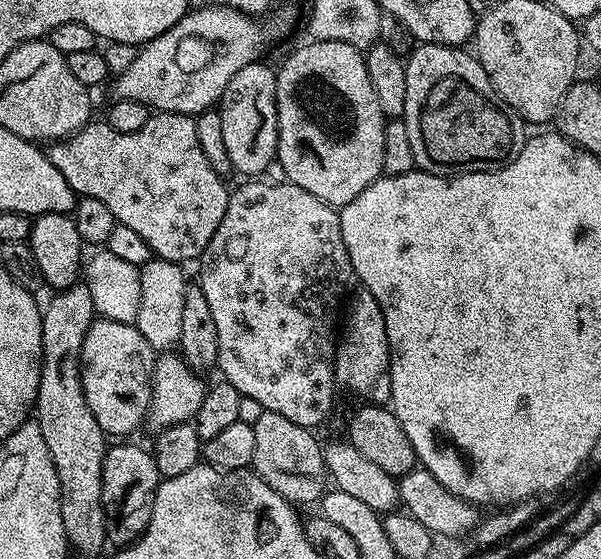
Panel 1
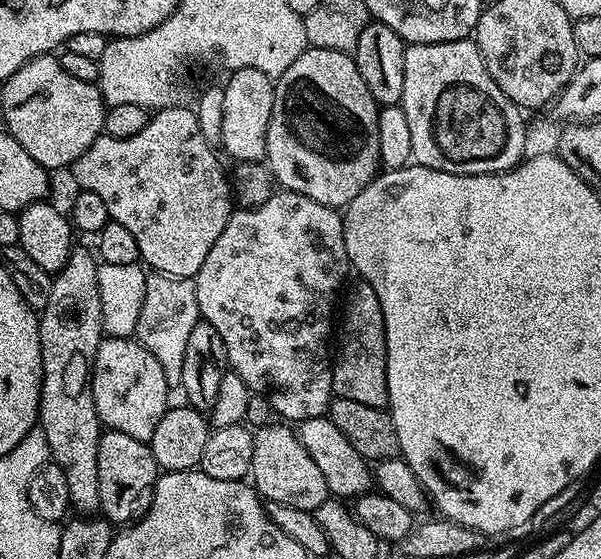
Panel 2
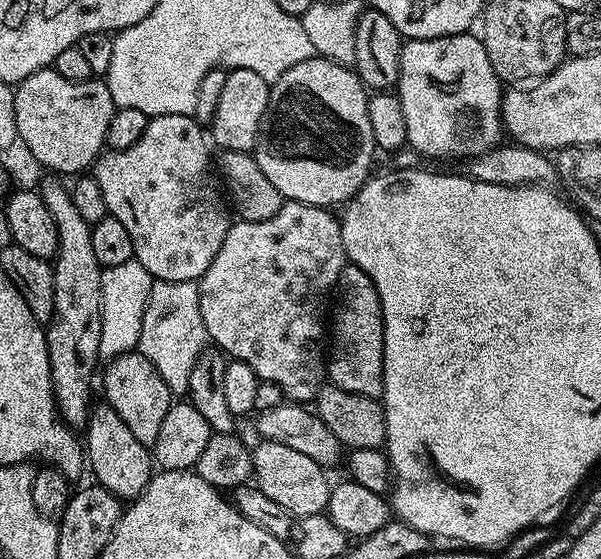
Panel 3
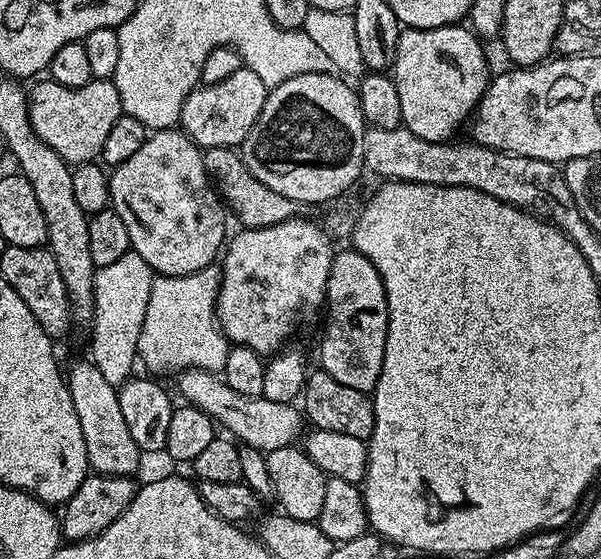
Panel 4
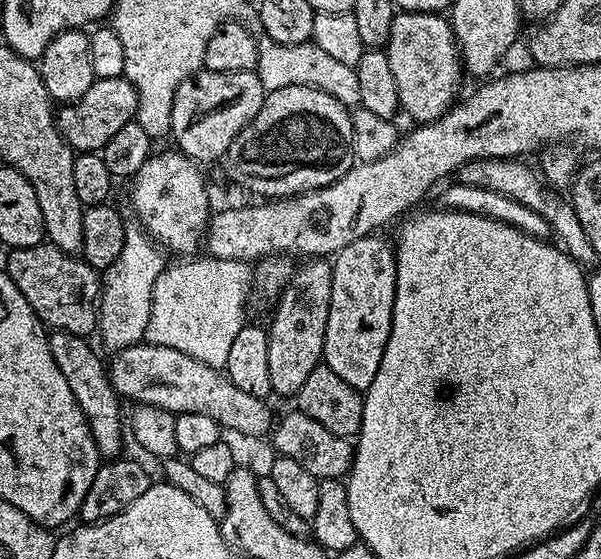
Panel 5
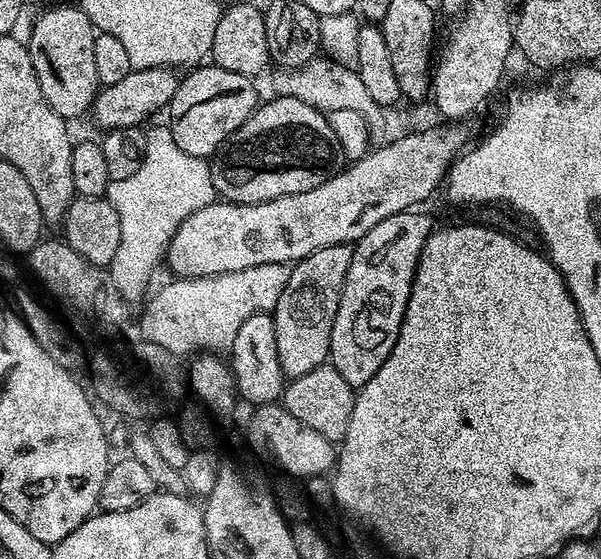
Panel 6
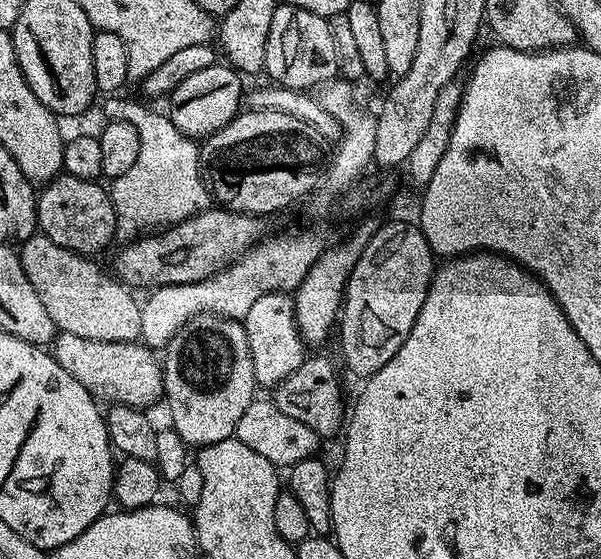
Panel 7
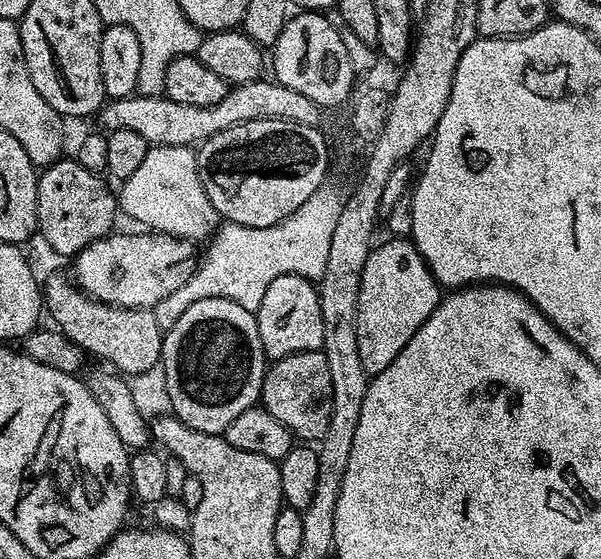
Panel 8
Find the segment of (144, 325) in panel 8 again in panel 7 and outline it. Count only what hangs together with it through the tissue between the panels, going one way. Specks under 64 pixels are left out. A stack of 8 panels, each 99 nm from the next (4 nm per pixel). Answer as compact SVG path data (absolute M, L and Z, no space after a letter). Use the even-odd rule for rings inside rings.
M33 234L23 241L19 249L20 261L26 270L26 278L30 278L30 286L38 294L42 306L46 306L46 314L54 318L60 332L69 332L78 338L86 338L94 342L124 342L131 344L141 339L142 314L141 301L136 300L137 293L121 282L111 271L103 272L95 263L95 259L71 252L43 234Z

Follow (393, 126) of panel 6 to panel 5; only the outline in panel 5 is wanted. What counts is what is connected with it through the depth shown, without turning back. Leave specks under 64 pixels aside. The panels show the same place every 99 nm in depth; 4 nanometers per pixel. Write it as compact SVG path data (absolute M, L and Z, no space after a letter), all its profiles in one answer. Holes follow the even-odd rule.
M264 38L259 41L258 62L254 69L260 77L265 93L282 90L282 86L310 86L326 90L338 102L345 106L359 105L358 74L355 68L338 62L332 55L324 53L322 46L307 42L298 45L280 45L278 42Z

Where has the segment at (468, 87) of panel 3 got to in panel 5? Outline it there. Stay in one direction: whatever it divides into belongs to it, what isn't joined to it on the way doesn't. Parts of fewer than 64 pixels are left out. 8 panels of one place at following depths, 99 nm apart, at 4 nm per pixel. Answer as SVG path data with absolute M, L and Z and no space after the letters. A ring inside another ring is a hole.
M397 11L386 45L390 70L398 85L403 115L413 116L417 125L428 124L457 103L462 65L447 15L438 12Z

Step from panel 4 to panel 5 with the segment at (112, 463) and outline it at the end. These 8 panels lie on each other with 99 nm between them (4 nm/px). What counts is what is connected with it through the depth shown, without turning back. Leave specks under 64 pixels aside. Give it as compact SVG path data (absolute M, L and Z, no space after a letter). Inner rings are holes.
M49 331L48 341L50 342L50 354L54 354L54 362L58 362L58 370L66 374L66 382L70 382L70 391L74 393L74 398L78 406L82 406L82 414L86 414L86 422L90 426L90 434L96 443L96 449L100 452L101 457L116 458L121 455L123 446L123 430L126 427L125 421L120 421L120 404L121 397L116 395L112 386L109 369L100 361L100 356L94 349L88 345L89 341L78 334L69 332Z

